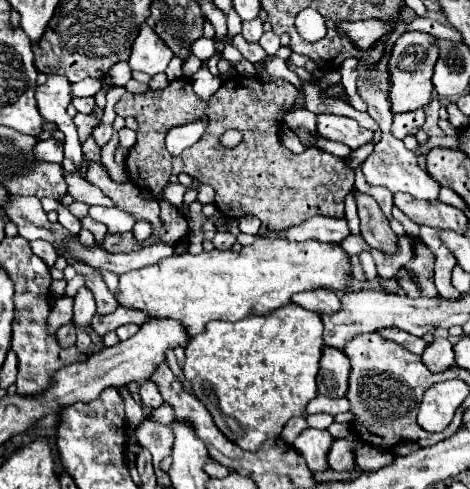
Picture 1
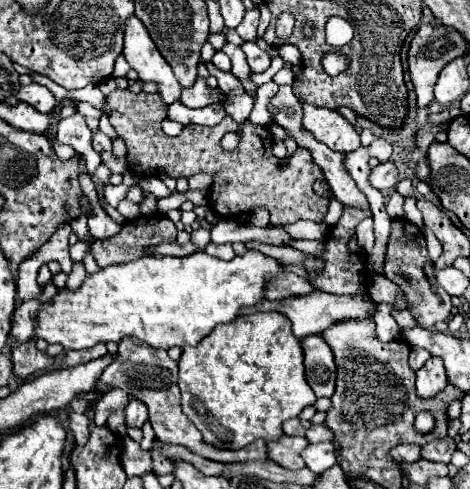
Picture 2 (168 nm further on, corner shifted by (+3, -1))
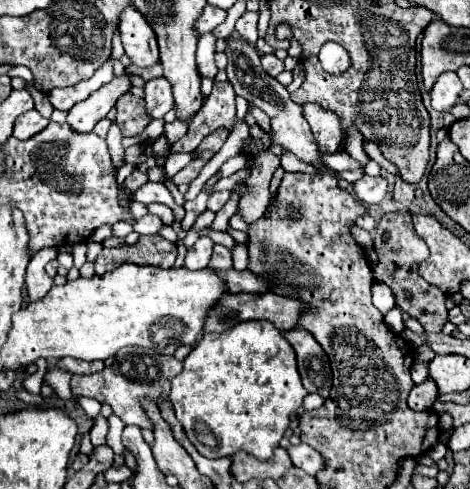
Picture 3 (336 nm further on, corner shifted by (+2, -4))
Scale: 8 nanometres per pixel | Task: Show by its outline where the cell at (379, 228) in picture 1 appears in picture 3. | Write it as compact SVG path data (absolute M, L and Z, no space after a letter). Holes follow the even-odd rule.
M227 40L229 42L229 48L227 48L227 58L229 58L229 66L227 66L227 78L229 82L233 84L235 92L243 98L247 98L251 104L255 104L257 108L261 108L269 120L271 120L271 132L269 132L269 138L271 138L271 144L275 146L281 146L289 152L293 152L299 160L307 162L307 164L315 164L321 174L329 174L329 176L335 176L337 178L337 172L327 168L321 160L323 152L317 148L317 142L313 138L313 132L307 124L307 120L303 118L303 108L301 104L295 104L287 92L285 86L281 86L275 78L267 76L261 68L261 62L259 62L259 54L255 50L255 46L247 44L245 40Z

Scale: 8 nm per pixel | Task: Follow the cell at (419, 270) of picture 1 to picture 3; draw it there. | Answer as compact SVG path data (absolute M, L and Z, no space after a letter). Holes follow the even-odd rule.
M409 212L385 214L375 228L373 242L375 242L375 252L379 256L379 262L373 268L375 280L385 282L393 290L397 306L403 312L407 312L411 318L417 318L427 332L441 332L443 324L447 322L447 308L445 308L447 294L441 292L437 286L427 284L417 272L419 264L429 256L429 248L425 240L421 240L415 234L411 214Z

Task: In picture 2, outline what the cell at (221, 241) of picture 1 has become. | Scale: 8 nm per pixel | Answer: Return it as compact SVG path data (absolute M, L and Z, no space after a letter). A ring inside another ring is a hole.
M210 243L206 247L206 253L212 255L212 257L218 257L218 259L224 259L224 261L230 261L234 257L234 249L230 243L226 245L216 245L216 243Z

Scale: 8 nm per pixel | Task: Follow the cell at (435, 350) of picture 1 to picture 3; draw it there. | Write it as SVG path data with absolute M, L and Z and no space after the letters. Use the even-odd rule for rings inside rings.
M427 378L423 384L413 386L407 402L409 402L409 408L413 410L431 410L433 404L437 402L437 396L439 396L439 390L435 380Z

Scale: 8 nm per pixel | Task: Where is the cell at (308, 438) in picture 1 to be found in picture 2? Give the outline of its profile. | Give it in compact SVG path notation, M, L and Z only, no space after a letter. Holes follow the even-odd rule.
M282 435L278 441L268 443L268 459L276 465L282 465L284 469L302 469L304 461L300 457L300 451L308 445L304 437L286 437Z

